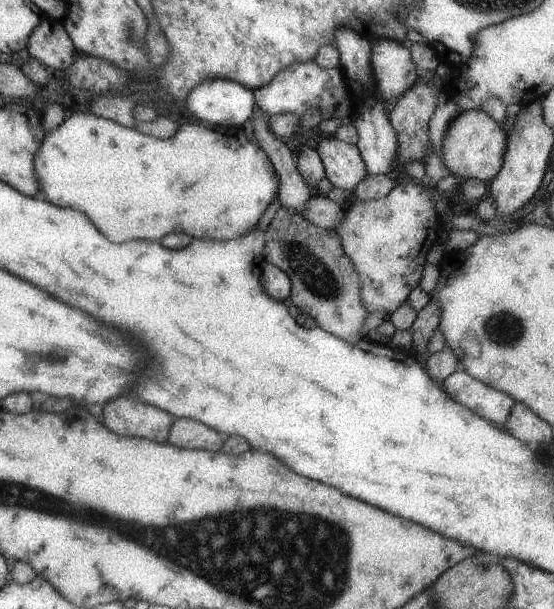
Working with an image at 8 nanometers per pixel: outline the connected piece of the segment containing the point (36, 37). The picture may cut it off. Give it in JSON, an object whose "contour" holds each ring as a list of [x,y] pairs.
{"contour":[[[42,18],[28,35],[27,53],[49,71],[62,71],[73,63],[75,48],[60,20]]]}

